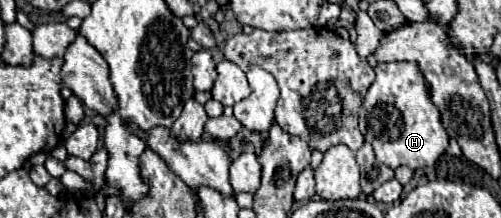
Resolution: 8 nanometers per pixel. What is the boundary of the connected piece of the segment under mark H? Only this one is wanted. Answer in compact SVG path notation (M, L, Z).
M379 63L375 83L369 87L359 115L359 131L375 149L377 161L391 169L407 165L421 169L433 165L447 149L449 135L443 127L441 113L431 99L429 85L417 63Z

